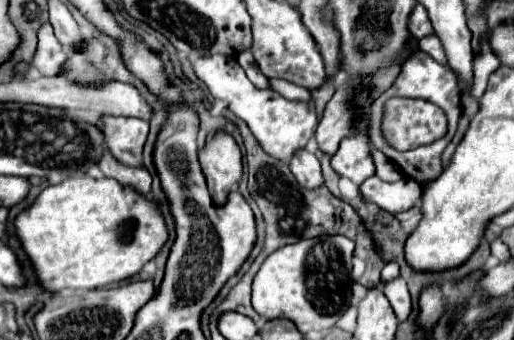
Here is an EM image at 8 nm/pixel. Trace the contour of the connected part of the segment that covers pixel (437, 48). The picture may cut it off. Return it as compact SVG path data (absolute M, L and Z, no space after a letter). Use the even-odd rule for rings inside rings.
M435 35L423 37L423 39L419 41L419 49L421 49L421 51L425 51L425 53L429 53L429 55L431 55L431 57L436 61L439 61L439 63L447 65L447 59L442 43L440 39L435 37Z

